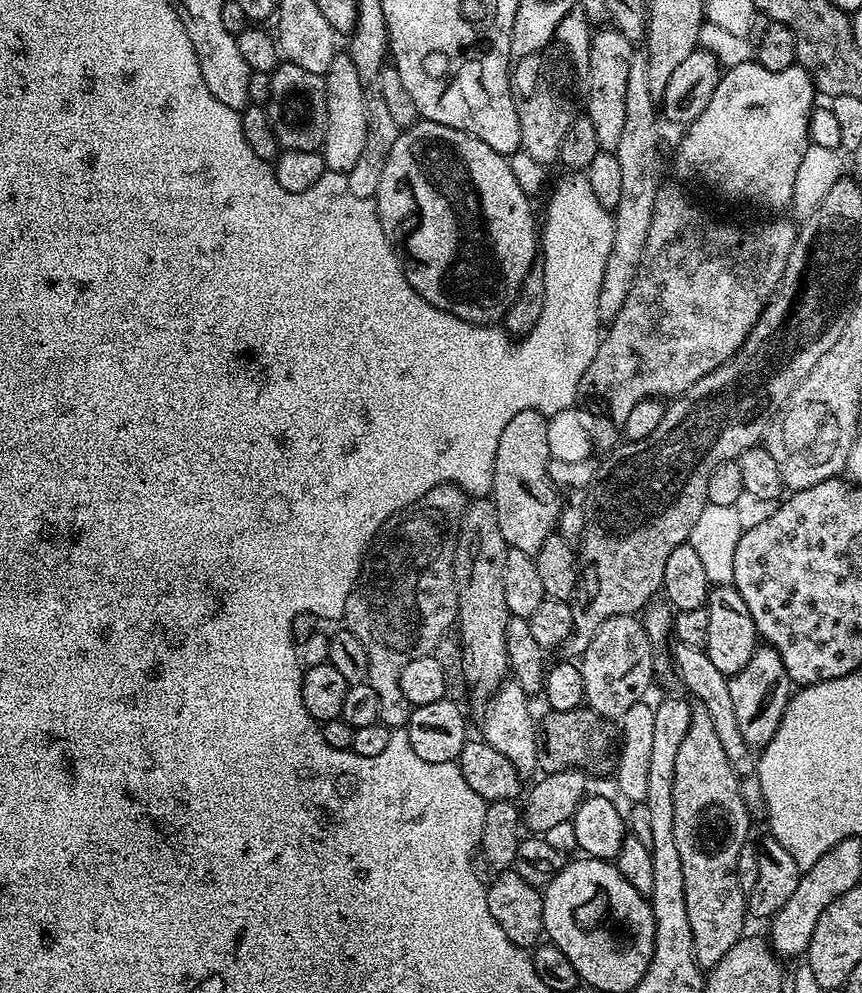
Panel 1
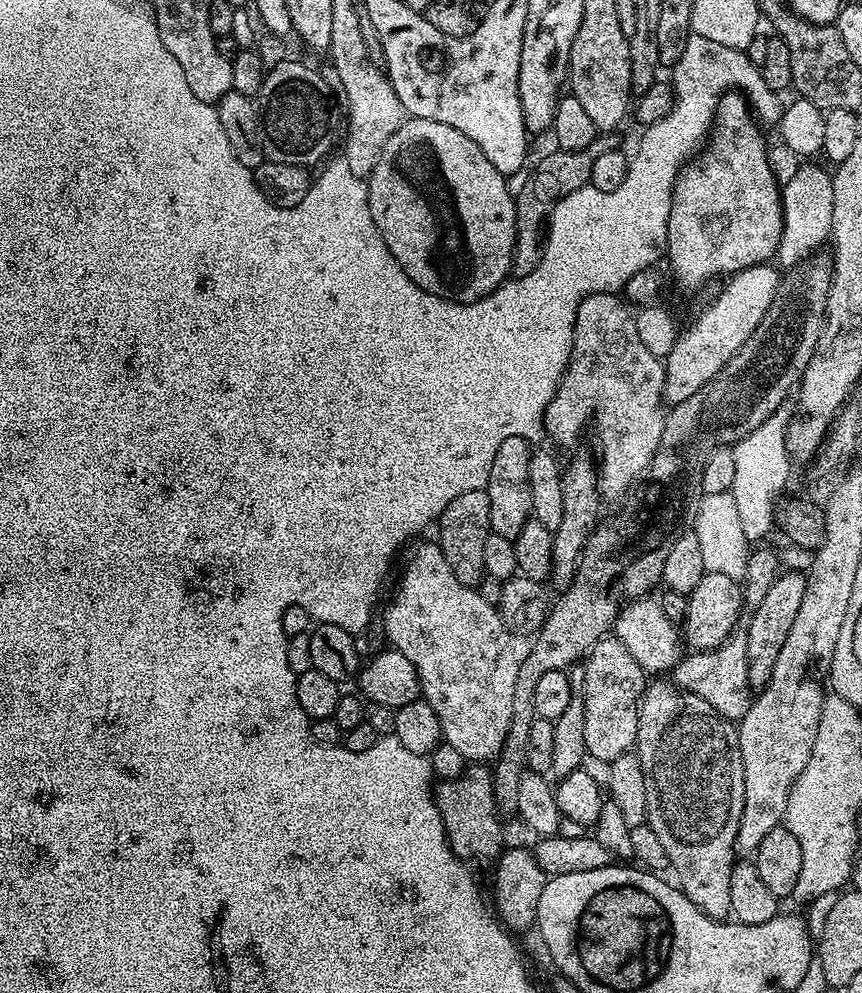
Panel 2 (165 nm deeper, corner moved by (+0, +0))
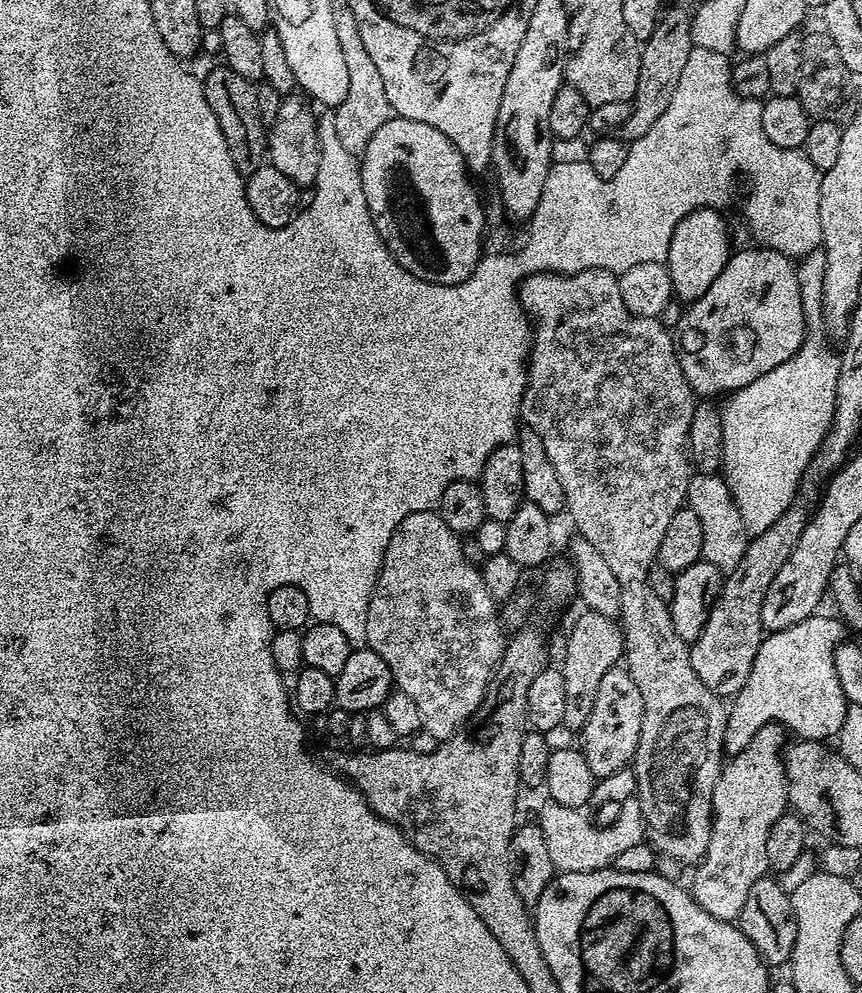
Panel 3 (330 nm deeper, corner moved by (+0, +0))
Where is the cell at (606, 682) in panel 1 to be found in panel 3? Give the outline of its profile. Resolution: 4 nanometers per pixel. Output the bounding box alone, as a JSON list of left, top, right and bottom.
[579,666,642,778]

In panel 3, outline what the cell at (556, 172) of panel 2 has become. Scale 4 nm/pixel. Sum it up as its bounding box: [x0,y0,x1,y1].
[615,8,694,142]

